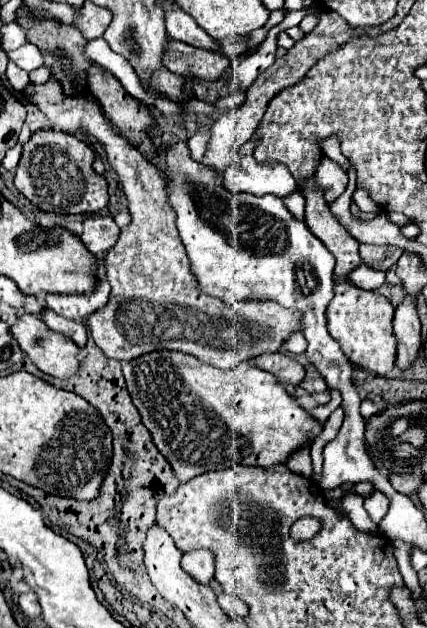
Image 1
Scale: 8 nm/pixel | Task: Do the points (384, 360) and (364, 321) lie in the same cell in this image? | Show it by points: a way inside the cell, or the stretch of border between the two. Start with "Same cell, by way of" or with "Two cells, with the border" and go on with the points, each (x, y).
Same cell, by way of (379, 337)

